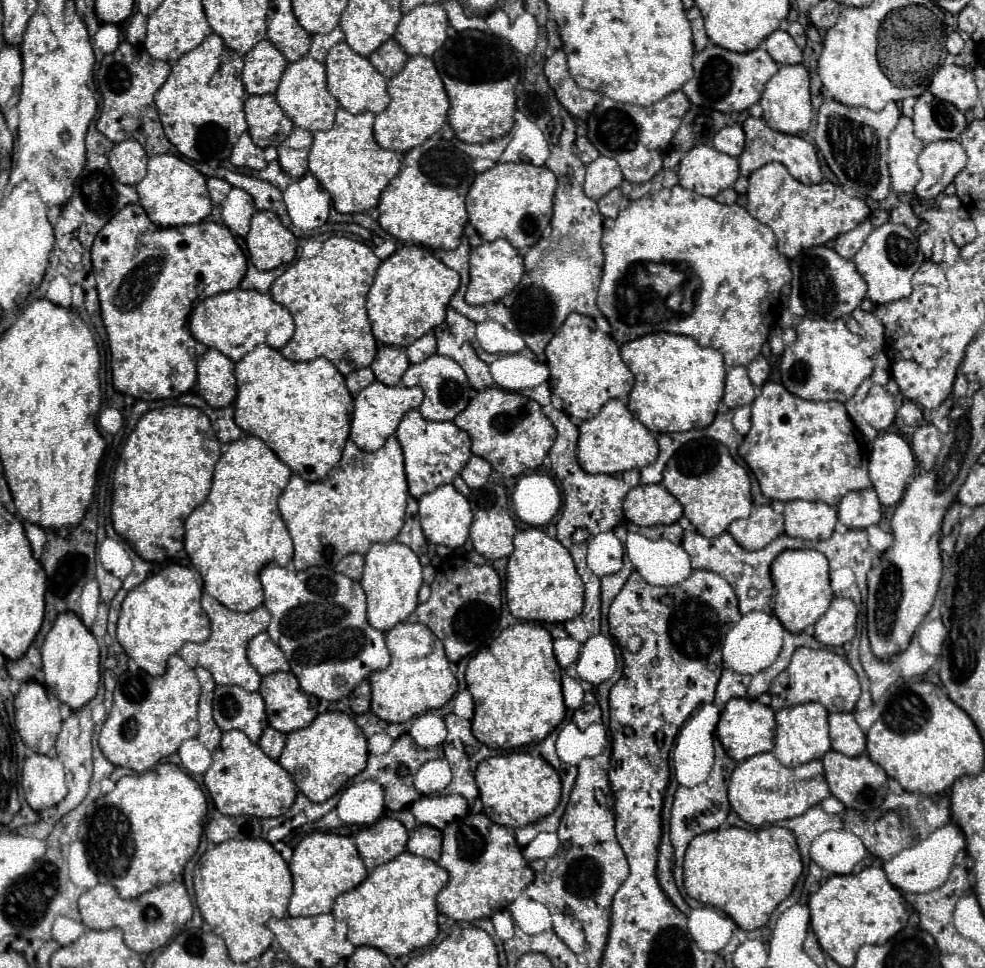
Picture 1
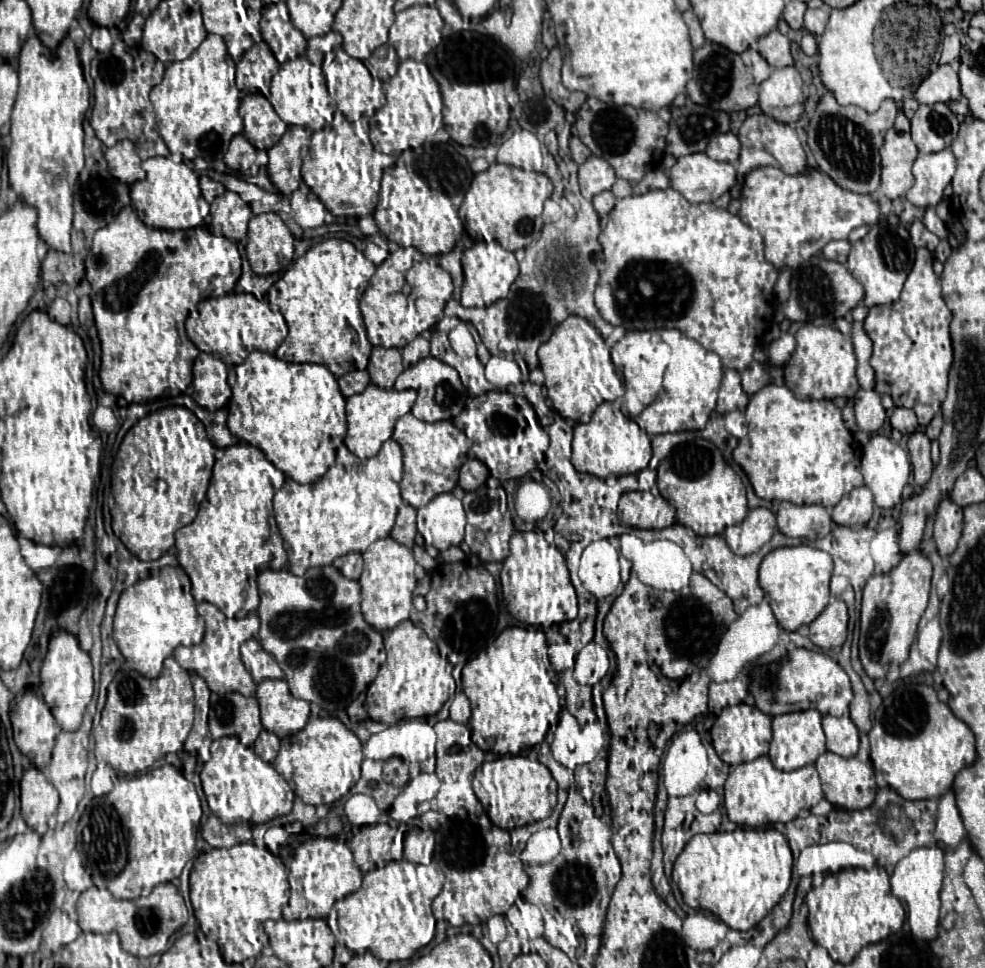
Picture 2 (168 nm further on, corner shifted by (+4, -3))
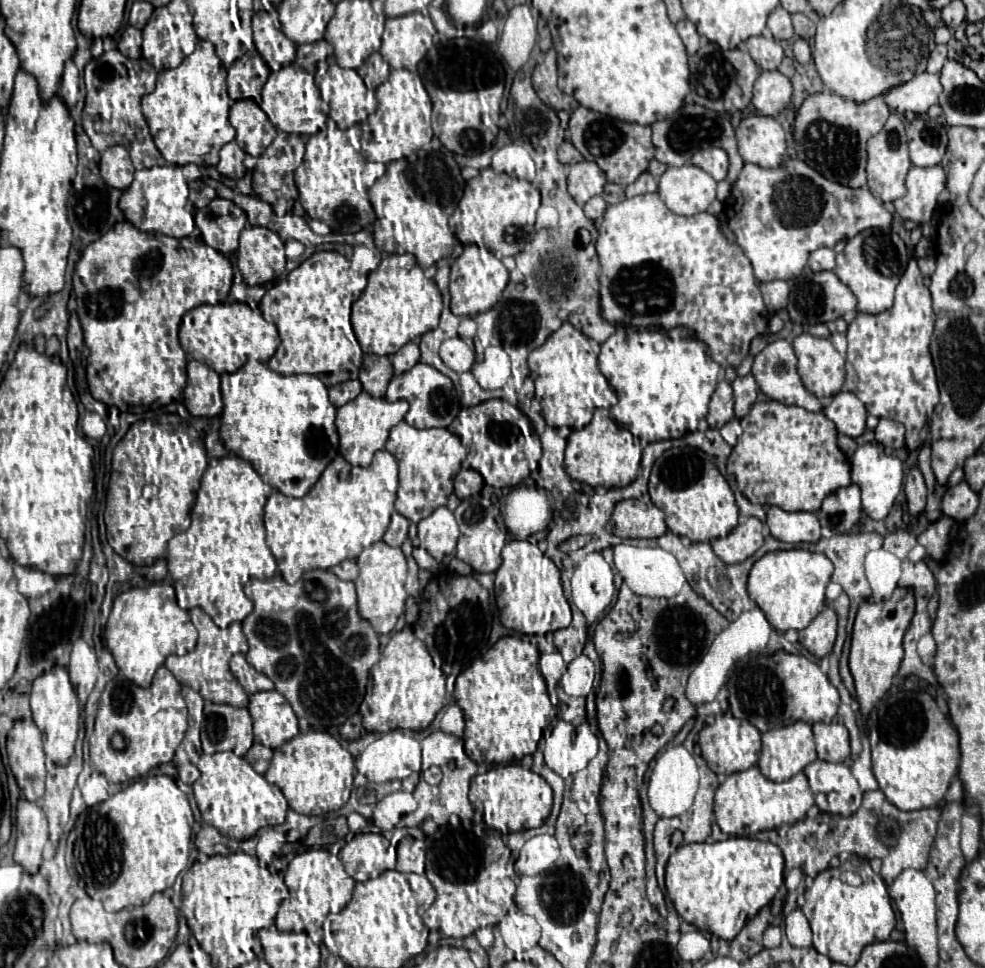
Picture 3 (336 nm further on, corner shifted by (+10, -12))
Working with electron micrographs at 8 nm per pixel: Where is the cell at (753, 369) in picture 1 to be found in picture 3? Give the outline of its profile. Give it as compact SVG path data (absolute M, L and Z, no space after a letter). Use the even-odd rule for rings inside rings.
M752 374L738 376L732 382L732 390L734 390L734 412L736 412L736 418L744 418L750 412L750 406L758 398L756 380L752 378Z

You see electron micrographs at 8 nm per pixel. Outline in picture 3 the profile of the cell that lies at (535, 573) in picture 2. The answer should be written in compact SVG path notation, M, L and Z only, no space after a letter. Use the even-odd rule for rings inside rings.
M510 540L502 550L502 566L495 572L494 594L500 622L520 634L546 634L566 628L572 620L570 604L562 592L560 570L528 540Z

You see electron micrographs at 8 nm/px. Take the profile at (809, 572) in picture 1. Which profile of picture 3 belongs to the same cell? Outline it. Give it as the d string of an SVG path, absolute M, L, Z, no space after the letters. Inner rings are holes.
M802 548L768 552L756 560L750 570L748 596L760 606L760 610L764 610L768 622L772 622L778 632L790 628L804 630L824 610L824 592L832 572L834 564L820 552L808 552Z

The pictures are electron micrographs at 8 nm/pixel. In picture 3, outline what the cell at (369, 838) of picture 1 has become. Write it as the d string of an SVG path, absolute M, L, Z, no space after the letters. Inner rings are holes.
M420 827L395 828L392 838L388 839L384 833L359 833L340 850L340 858L350 878L356 882L364 882L370 878L380 876L386 870L393 870L396 866L398 842L408 834L416 836L425 834Z

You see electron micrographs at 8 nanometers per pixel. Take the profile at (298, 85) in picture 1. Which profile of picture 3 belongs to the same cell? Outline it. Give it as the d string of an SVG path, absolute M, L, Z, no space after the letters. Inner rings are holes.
M290 64L278 72L272 72L268 82L262 88L262 102L260 108L268 114L270 122L288 134L300 134L300 136L312 136L326 126L326 114L320 108L322 98L318 94L318 88L314 86L314 76L306 72L298 64Z

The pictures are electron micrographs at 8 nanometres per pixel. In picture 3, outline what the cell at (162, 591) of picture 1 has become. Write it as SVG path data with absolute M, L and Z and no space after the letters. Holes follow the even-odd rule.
M160 582L160 584L152 584L148 588L130 588L126 592L122 592L116 600L114 600L114 608L110 612L106 630L104 630L104 638L106 638L106 648L110 650L110 654L114 656L116 666L124 672L124 676L134 682L136 686L150 686L154 672L164 664L164 660L170 654L186 654L196 646L196 628L190 622L190 614L188 610L182 610L176 602L176 594L172 584L168 582Z

